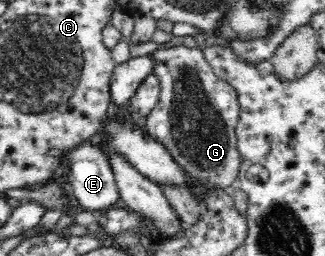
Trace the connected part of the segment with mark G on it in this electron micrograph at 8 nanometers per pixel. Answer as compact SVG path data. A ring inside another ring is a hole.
M170 47L170 49L158 49L151 55L155 61L153 73L159 79L161 92L156 108L146 117L147 132L166 146L179 167L183 167L197 185L213 185L220 189L236 186L241 166L235 132L240 110L236 90L212 71L200 49Z

